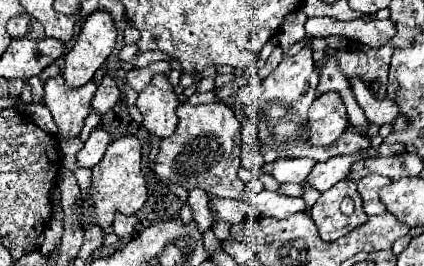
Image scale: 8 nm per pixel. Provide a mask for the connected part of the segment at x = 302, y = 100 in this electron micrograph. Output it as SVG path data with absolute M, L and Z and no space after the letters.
M305 45L297 55L285 55L283 61L279 63L279 67L263 81L263 95L257 103L259 107L259 139L263 145L267 147L273 147L277 151L279 157L309 157L313 161L327 161L335 155L353 155L357 151L365 151L369 157L377 157L379 151L371 147L371 141L367 137L363 137L361 133L355 133L355 131L345 131L335 143L331 143L329 147L311 147L307 145L309 141L309 127L307 127L307 111L313 103L313 99L317 97L317 73L315 73L315 63L313 63L313 57L311 57L311 47Z

